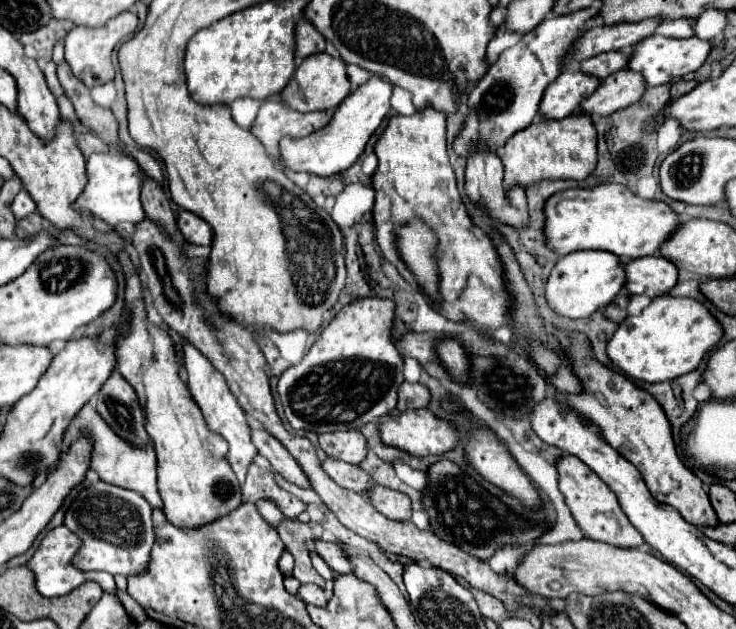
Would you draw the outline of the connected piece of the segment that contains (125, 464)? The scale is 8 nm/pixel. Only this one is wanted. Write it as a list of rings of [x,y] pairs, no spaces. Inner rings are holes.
[[[87,403],[71,421],[67,433],[65,433],[65,449],[69,447],[69,443],[73,443],[77,437],[81,437],[81,433],[89,435],[89,439],[93,441],[93,457],[91,457],[91,465],[89,469],[95,471],[99,475],[101,481],[107,481],[111,485],[117,487],[125,487],[125,489],[135,489],[139,491],[151,507],[163,507],[161,497],[157,493],[157,471],[155,471],[155,451],[151,445],[145,445],[145,449],[137,449],[137,445],[129,445],[129,441],[121,441],[121,437],[117,437],[117,433],[113,433],[113,429],[109,429],[109,425],[105,425],[103,417]]]

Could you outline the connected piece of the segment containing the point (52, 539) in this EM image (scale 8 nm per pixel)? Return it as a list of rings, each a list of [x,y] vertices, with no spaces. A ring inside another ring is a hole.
[[[59,525],[45,533],[39,549],[33,553],[33,557],[27,561],[27,567],[35,573],[35,587],[43,597],[61,597],[71,593],[77,585],[85,581],[97,581],[105,591],[115,591],[115,581],[111,573],[83,573],[71,565],[71,557],[75,551],[79,551],[81,541],[75,533],[71,533],[65,525]]]

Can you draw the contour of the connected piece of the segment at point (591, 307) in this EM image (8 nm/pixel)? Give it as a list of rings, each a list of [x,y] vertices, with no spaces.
[[[581,251],[581,253],[569,253],[559,259],[559,263],[553,267],[551,277],[545,287],[545,295],[549,305],[571,319],[589,317],[591,313],[605,309],[609,301],[621,291],[625,285],[625,269],[621,269],[623,261],[619,257],[613,257],[613,253],[601,253],[601,251]]]

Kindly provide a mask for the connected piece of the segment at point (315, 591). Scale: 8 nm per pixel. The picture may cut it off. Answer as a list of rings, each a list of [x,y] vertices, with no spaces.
[[[301,585],[301,589],[299,589],[297,595],[305,603],[313,603],[313,605],[319,605],[319,607],[327,605],[327,601],[329,601],[329,597],[325,595],[325,591],[321,587],[317,587],[317,585]]]

